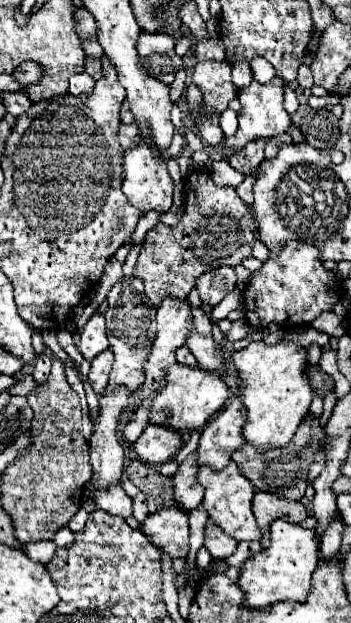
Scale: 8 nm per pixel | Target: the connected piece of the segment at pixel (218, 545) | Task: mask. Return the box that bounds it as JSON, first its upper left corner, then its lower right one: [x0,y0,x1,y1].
[204,521,236,561]

